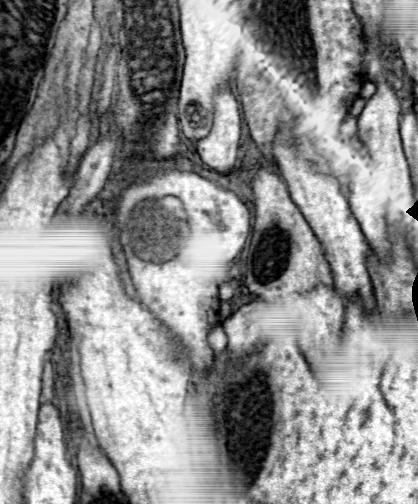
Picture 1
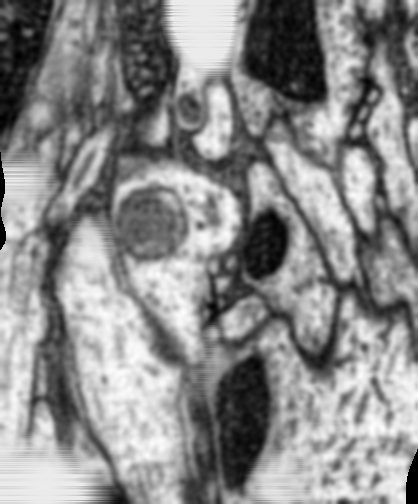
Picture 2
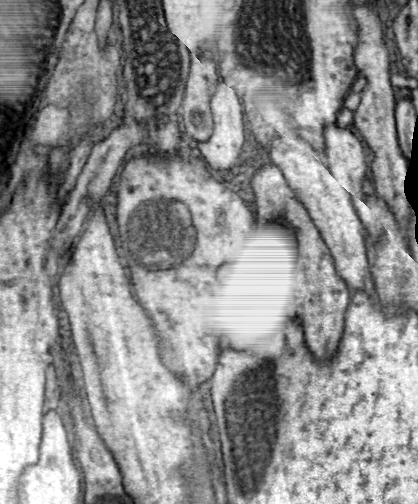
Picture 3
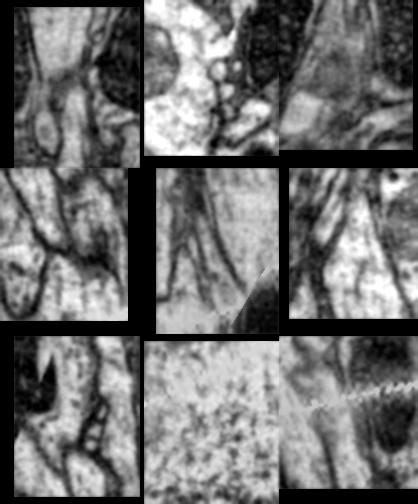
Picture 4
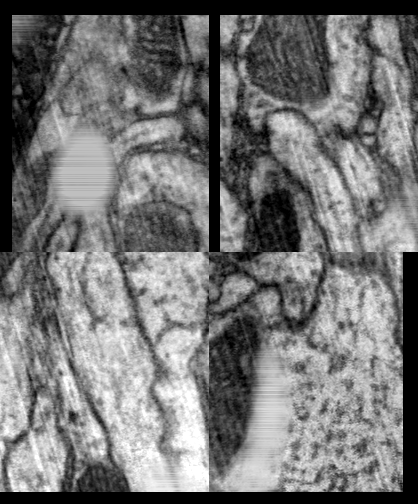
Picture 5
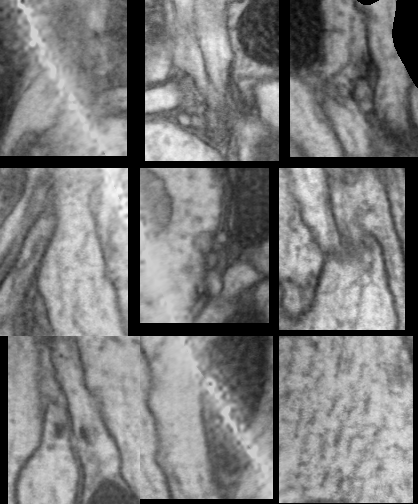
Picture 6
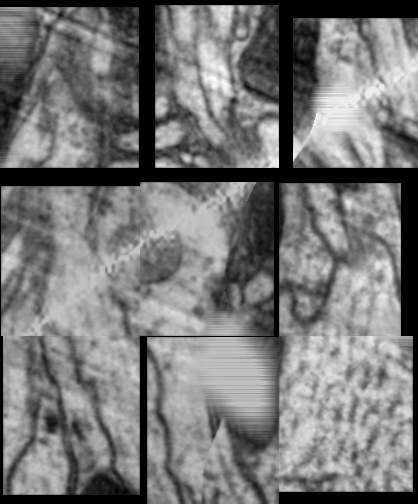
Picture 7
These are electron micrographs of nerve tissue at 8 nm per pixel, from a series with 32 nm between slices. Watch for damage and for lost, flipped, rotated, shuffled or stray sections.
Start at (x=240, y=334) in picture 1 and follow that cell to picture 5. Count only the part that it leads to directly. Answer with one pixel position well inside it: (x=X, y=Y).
(x=237, y=288)

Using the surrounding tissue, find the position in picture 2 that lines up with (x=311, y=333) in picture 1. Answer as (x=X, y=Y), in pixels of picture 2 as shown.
(x=305, y=327)

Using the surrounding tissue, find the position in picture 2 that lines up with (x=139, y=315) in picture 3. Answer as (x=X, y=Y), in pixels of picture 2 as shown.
(x=129, y=304)

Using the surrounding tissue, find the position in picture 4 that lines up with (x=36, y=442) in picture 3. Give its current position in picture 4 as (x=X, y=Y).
(x=167, y=278)

